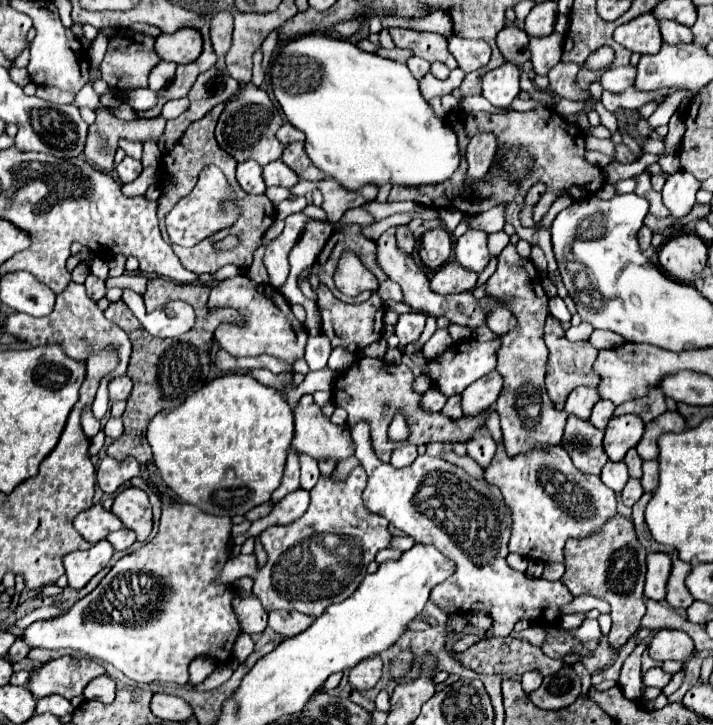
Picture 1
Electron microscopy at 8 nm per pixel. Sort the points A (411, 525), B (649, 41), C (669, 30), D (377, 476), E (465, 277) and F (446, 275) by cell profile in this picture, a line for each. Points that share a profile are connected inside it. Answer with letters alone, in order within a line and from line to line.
A D
B
C
E F

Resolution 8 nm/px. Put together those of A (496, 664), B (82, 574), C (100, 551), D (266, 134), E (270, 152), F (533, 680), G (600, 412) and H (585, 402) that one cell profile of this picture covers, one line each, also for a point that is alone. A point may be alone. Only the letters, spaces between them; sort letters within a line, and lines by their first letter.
A
B C
D E
F
G
H

